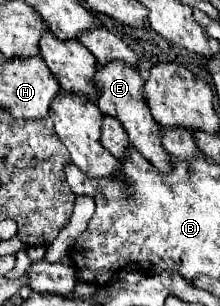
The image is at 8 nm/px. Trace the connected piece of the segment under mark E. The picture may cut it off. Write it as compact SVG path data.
M109 62L107 66L99 68L95 74L95 82L99 88L99 98L97 98L97 106L103 114L109 114L113 118L117 118L121 122L121 126L127 130L129 140L133 146L137 146L137 150L149 158L149 162L163 174L167 174L171 170L171 156L169 152L165 152L163 144L161 144L161 130L157 126L157 122L153 120L149 106L145 104L145 98L141 96L141 88L143 88L143 78L139 76L137 70L129 68L123 62Z

